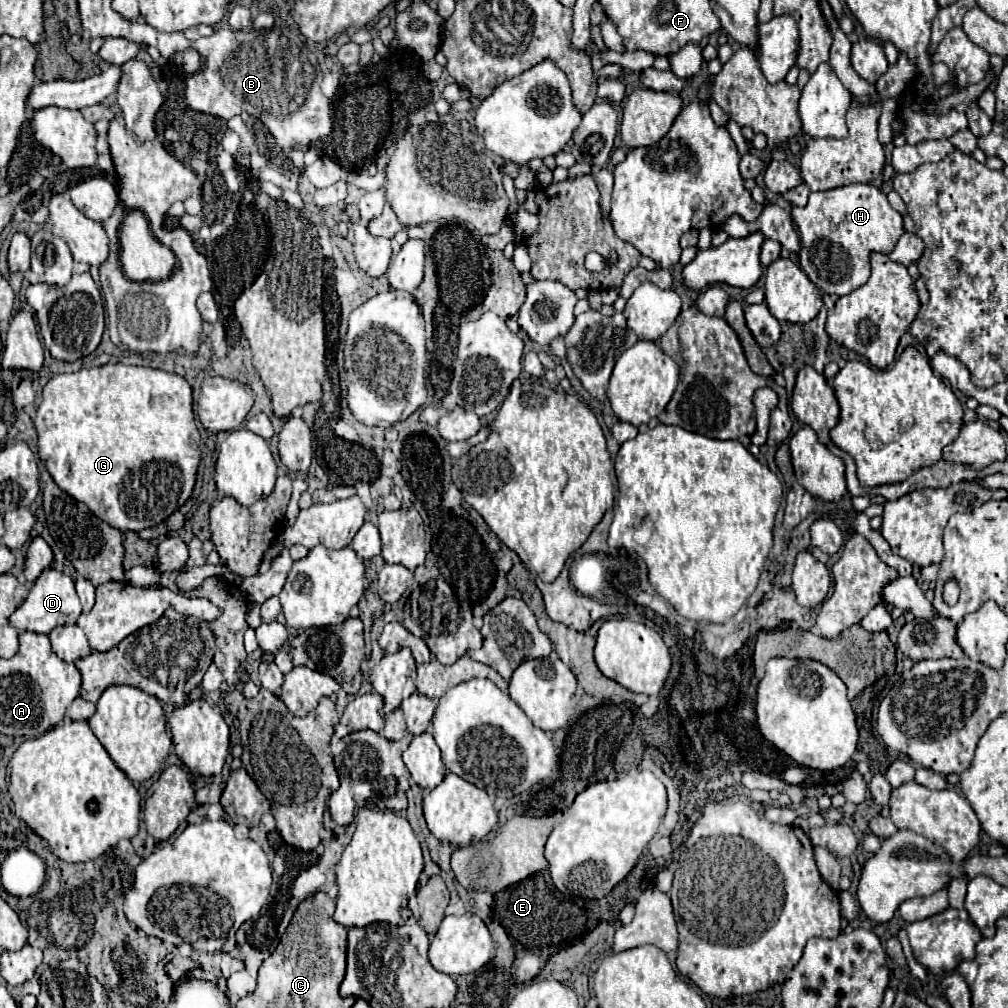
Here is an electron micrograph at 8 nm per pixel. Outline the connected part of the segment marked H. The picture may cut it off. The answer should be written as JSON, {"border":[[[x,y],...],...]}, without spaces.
{"border":[[[872,184],[812,192],[804,208],[792,208],[792,218],[800,232],[798,260],[802,272],[820,292],[836,296],[846,296],[860,288],[870,278],[870,254],[890,254],[904,232],[900,212]]]}

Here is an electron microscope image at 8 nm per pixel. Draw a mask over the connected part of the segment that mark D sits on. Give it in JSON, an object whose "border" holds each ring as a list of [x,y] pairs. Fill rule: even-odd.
{"border":[[[46,568],[38,580],[34,582],[28,598],[22,602],[22,606],[10,616],[10,624],[18,632],[38,632],[38,634],[50,634],[56,626],[66,626],[66,624],[76,624],[80,616],[80,600],[74,590],[74,582],[70,576],[66,576],[60,570]]]}

